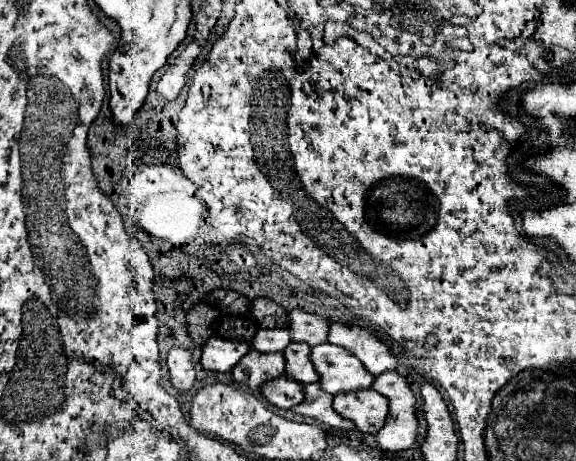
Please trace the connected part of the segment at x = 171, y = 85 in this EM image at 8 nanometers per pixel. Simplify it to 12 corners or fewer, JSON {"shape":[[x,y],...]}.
{"shape":[[186,53],[158,81],[160,93],[180,93],[192,65]]}

